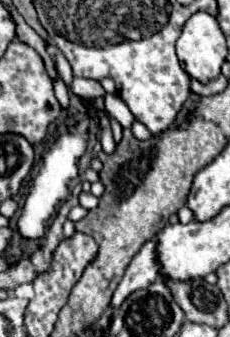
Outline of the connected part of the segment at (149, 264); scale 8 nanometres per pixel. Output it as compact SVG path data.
M151 240L151 242L145 242L143 248L137 252L137 256L133 256L131 264L127 266L125 270L125 276L123 280L119 282L117 290L113 292L113 298L111 298L111 306L113 306L113 314L111 318L115 316L115 312L119 310L119 306L125 302L125 298L137 290L143 290L147 288L149 284L153 284L159 276L159 268L157 268L157 254L155 254L155 246L157 242Z

